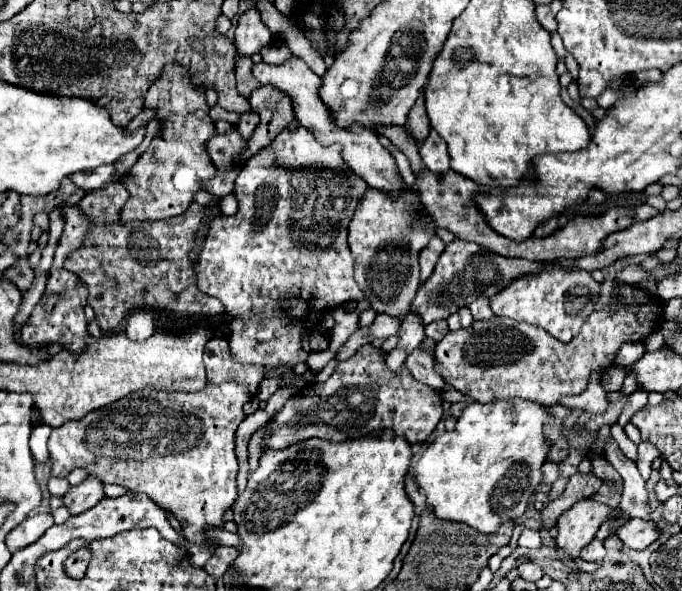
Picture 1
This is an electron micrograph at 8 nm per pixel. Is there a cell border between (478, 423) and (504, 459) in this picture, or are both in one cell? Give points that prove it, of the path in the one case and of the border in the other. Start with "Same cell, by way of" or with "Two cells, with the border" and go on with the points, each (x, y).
Same cell, by way of (489, 441)

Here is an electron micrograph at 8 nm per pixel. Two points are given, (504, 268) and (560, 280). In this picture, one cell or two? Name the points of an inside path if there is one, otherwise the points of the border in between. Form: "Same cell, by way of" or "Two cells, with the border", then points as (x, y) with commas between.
Two cells, with the border (489, 300), (494, 295), (498, 295), (500, 291), (506, 289), (514, 279), (543, 273), (546, 263)

